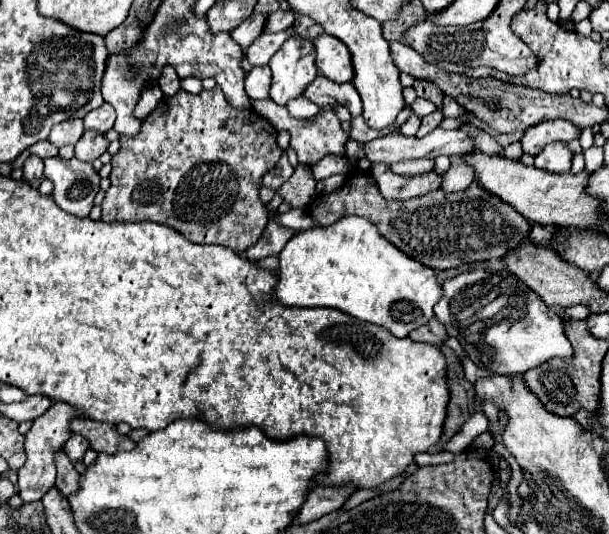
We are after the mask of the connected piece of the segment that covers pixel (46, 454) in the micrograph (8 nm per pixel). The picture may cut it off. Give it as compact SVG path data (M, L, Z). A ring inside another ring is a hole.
M59 401L59 403L53 403L51 409L47 409L47 413L43 413L39 419L33 421L33 427L25 435L27 461L17 471L17 475L19 475L19 497L23 499L23 503L39 501L43 497L43 493L47 493L47 489L51 489L51 485L55 485L55 455L61 453L65 441L69 441L69 437L71 437L69 423L75 417L83 417L83 415L75 407Z

